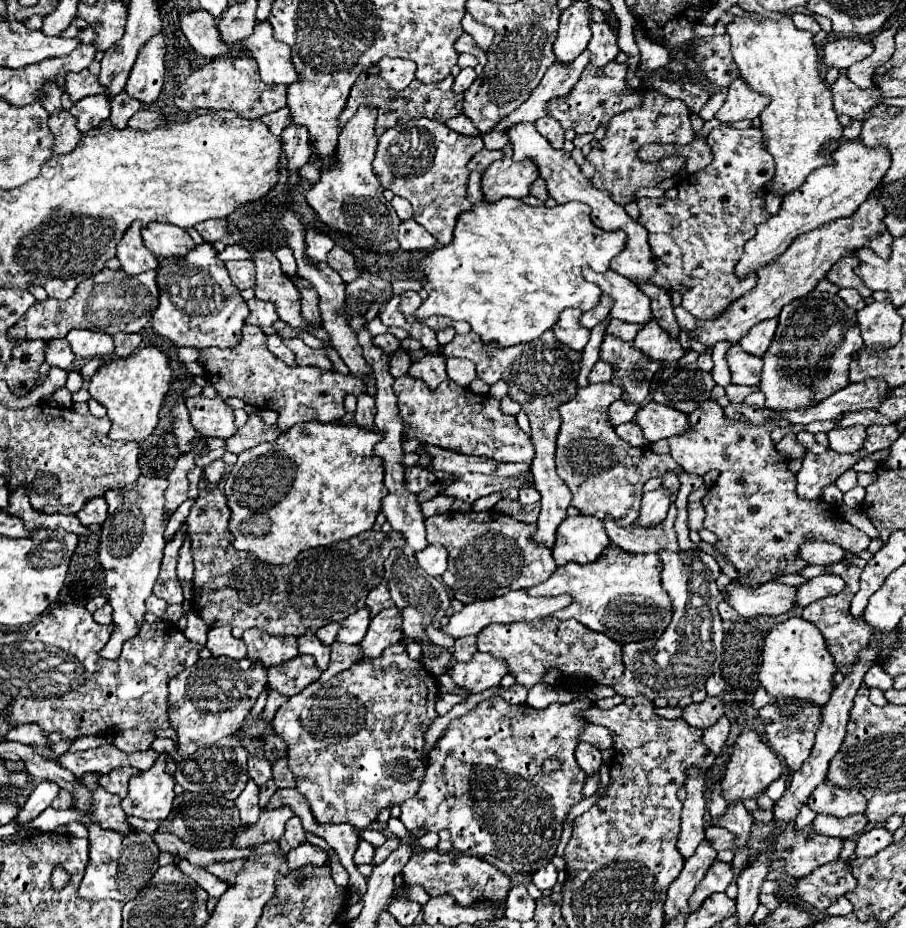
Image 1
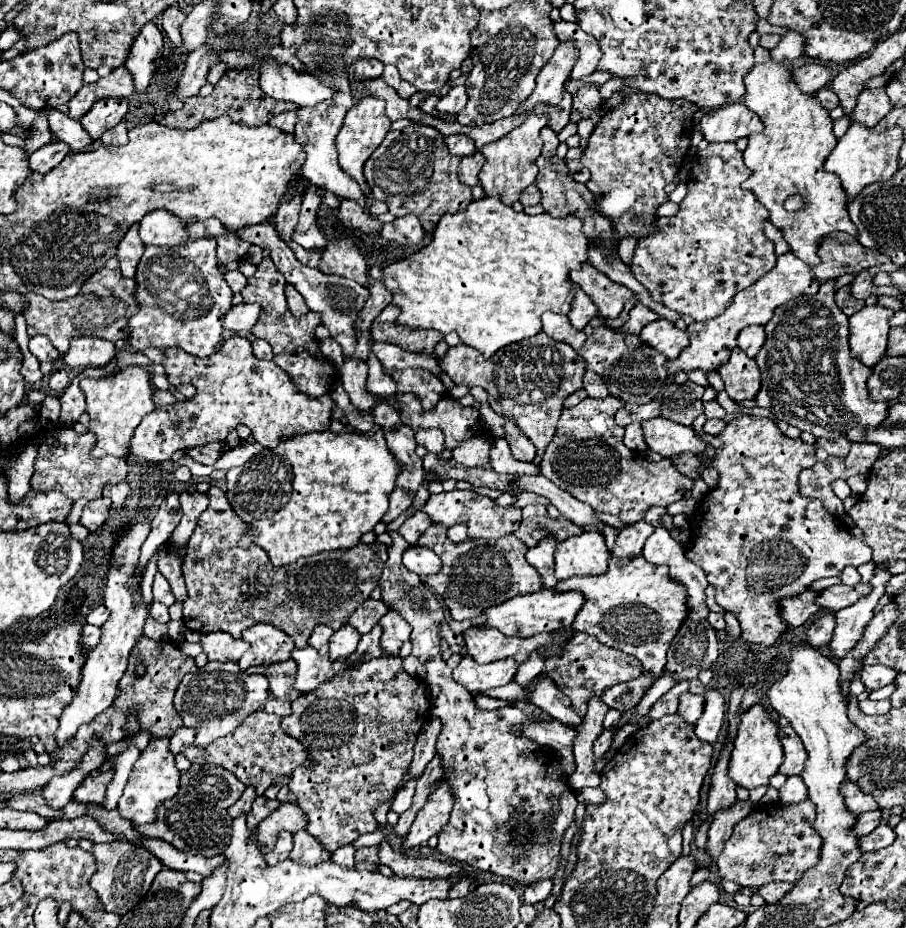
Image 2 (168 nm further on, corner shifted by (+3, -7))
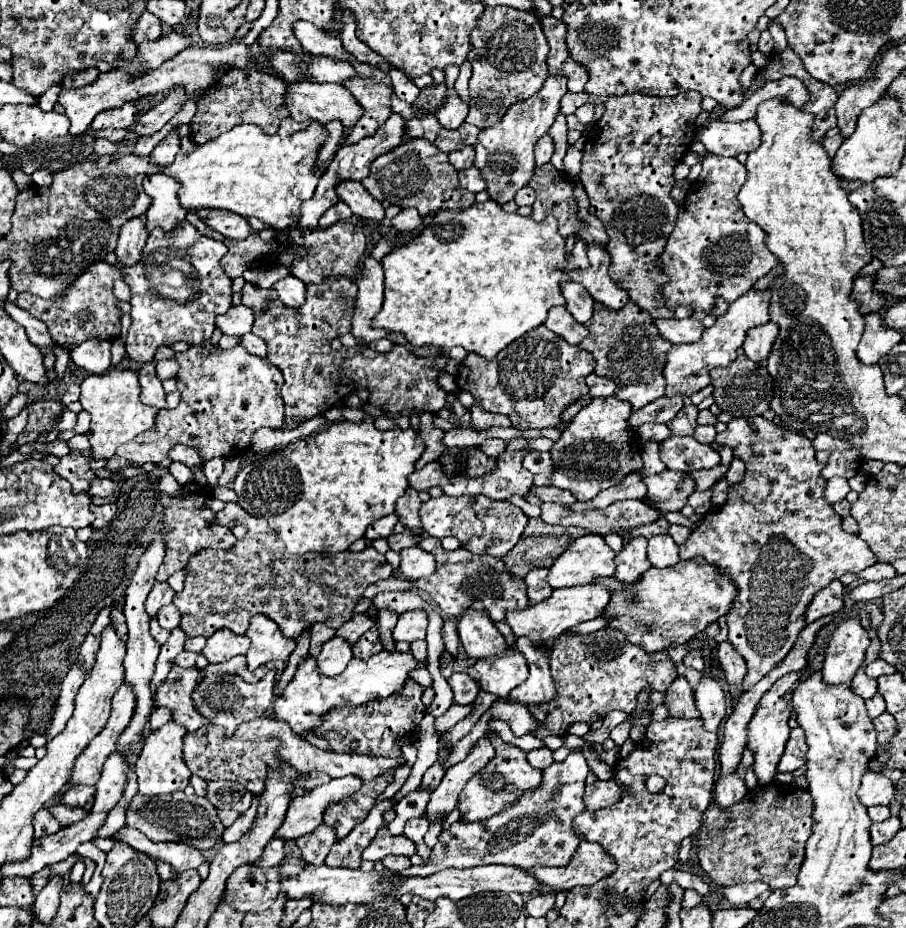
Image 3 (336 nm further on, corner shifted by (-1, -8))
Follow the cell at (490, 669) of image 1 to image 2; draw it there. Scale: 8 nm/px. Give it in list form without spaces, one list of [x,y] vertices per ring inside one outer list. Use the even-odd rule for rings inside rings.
[[[465,656],[459,662],[459,666],[453,670],[453,678],[461,682],[461,686],[465,686],[471,694],[485,692],[495,686],[503,686],[511,682],[515,674],[517,674],[517,662],[513,658],[505,658],[481,666],[473,662],[473,658]]]

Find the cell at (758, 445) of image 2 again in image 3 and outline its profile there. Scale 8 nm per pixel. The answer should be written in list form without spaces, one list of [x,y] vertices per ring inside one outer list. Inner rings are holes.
[[[741,417],[733,419],[727,429],[717,435],[717,443],[729,445],[733,449],[735,457],[745,463],[745,475],[743,481],[729,487],[727,501],[723,505],[711,507],[711,511],[703,515],[691,537],[681,545],[679,557],[691,559],[701,555],[719,567],[721,573],[729,575],[737,587],[733,607],[727,613],[727,625],[729,641],[745,657],[749,667],[743,687],[747,691],[791,651],[799,631],[807,625],[803,613],[813,595],[827,587],[833,579],[839,579],[845,573],[859,573],[877,559],[865,541],[841,529],[841,517],[827,501],[821,499],[825,481],[819,477],[819,471],[823,465],[815,459],[815,447],[811,439],[799,433],[783,431],[773,421],[763,417]],[[783,433],[789,437],[783,439]]]

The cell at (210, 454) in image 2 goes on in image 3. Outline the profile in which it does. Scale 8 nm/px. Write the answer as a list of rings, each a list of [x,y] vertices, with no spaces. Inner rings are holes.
[[[177,445],[169,451],[169,457],[173,461],[181,461],[185,463],[189,469],[203,469],[201,463],[201,455],[197,455],[197,451],[193,451],[193,447],[185,447],[185,445]]]

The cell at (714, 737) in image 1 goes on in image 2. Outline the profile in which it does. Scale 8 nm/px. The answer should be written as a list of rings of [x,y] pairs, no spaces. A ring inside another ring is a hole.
[[[705,690],[705,708],[701,718],[695,722],[695,734],[709,742],[715,744],[719,738],[719,730],[723,726],[723,716],[725,716],[725,700],[717,690]]]

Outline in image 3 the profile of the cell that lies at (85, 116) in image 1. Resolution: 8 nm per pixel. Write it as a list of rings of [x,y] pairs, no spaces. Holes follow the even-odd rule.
[[[125,103],[125,107],[115,107],[115,109],[109,109],[109,111],[103,111],[101,115],[97,115],[97,119],[93,119],[91,127],[97,131],[107,129],[107,127],[129,129],[137,121],[137,117],[139,117],[137,107],[133,103]]]

